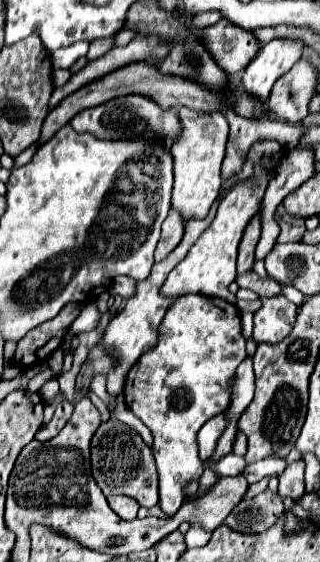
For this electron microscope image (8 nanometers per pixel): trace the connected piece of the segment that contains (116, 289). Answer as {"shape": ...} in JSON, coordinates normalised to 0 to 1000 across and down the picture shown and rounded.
{"shape":[[[366,491],[341,512],[341,523],[347,527],[384,527],[384,530],[403,530],[422,516],[422,498],[403,495],[403,491]]]}

